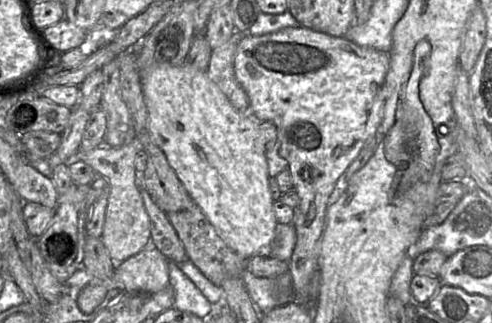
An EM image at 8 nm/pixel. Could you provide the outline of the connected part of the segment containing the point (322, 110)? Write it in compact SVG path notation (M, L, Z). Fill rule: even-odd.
M302 25L297 27L287 27L273 33L254 36L250 33L242 35L234 60L235 76L243 87L249 98L249 113L259 121L268 121L276 126L278 138L280 140L279 154L288 161L288 170L292 176L293 190L299 197L299 203L294 208L292 226L296 234L296 242L293 253L289 260L289 273L292 277L294 288L294 302L303 306L309 306L309 285L315 272L318 271L318 259L321 250L321 242L326 224L326 212L328 199L330 198L337 181L346 172L350 164L358 156L366 142L377 134L382 122L383 113L381 105L381 88L386 80L390 66L390 56L387 52L377 51L369 47L363 47L344 37L333 37L325 33L314 31Z

